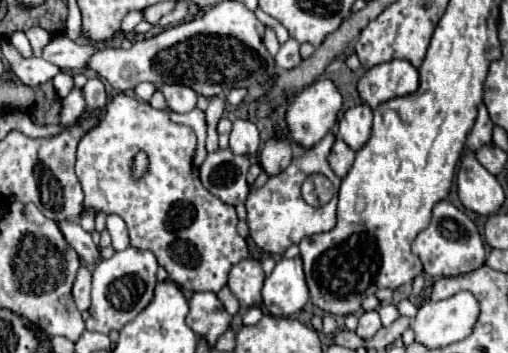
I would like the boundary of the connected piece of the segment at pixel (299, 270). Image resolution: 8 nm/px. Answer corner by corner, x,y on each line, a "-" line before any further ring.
299,257
281,259
263,285
263,303
275,317
291,317
309,301
303,263

